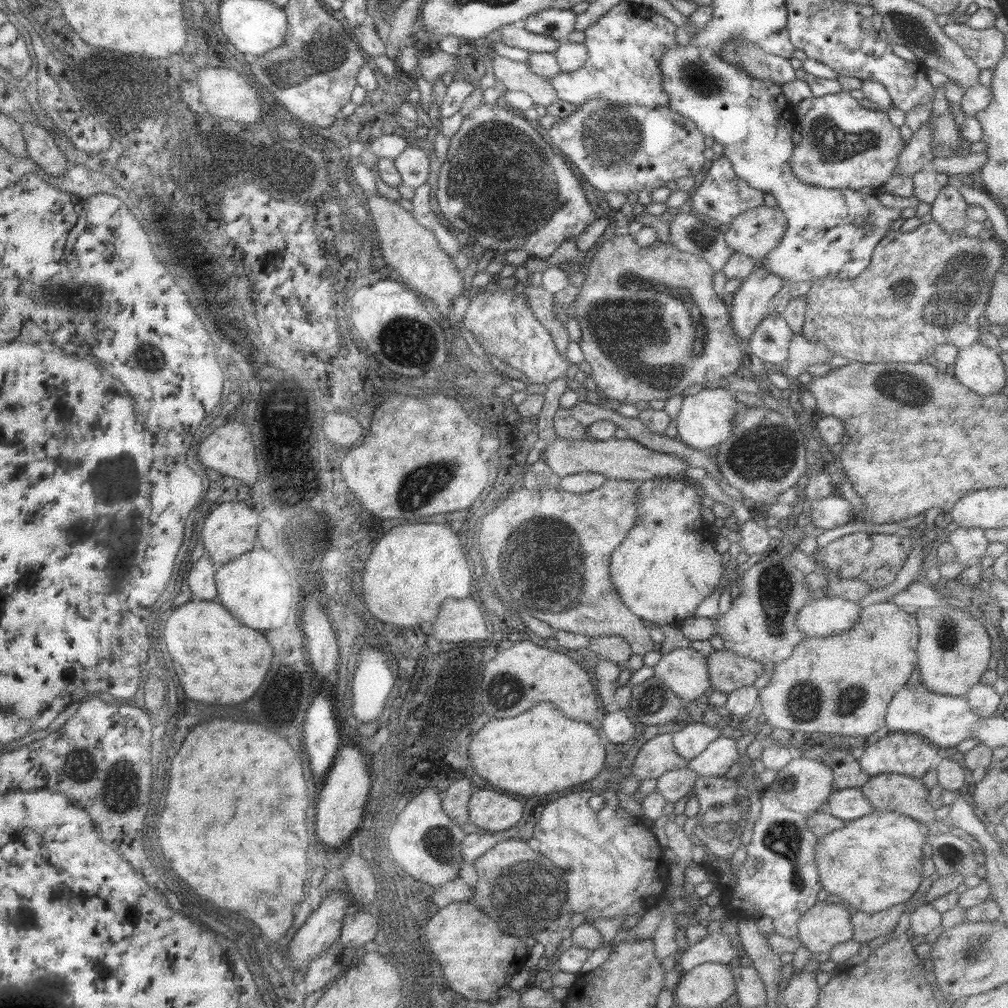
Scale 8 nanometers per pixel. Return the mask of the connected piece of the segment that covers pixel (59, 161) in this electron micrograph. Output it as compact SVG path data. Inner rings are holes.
M19 124L28 160L35 163L45 174L59 177L66 171L68 163L64 154L49 133L38 124Z

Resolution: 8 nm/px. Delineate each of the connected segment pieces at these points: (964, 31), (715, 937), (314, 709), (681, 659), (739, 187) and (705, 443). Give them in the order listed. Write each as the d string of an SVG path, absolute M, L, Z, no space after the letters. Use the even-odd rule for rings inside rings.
M962 20L948 22L941 27L944 36L957 43L967 58L973 61L977 70L992 70L1004 55L1004 37L999 30L985 28L974 30L963 24Z
M720 929L709 932L701 940L687 946L676 959L676 969L680 974L689 972L694 966L707 962L729 964L732 958L739 958L737 950L729 944Z
M319 692L305 712L301 744L309 758L309 768L313 776L324 778L339 746L333 708L325 692Z
M690 646L661 654L652 667L652 677L685 702L693 701L710 690L706 657Z
M717 156L712 159L711 166L707 170L701 185L690 191L687 208L701 220L718 226L729 224L738 214L750 208L761 206L763 195L764 193L749 188L743 180L739 180L735 176L729 160L723 156Z
M708 386L695 395L685 396L680 405L679 412L673 416L677 422L676 439L689 446L689 448L702 450L728 441L737 412L746 407L739 404L734 396L717 386Z

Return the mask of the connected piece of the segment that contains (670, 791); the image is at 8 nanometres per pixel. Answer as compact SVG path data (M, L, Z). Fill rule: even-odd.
M687 767L667 770L655 779L654 791L660 794L666 802L677 802L690 792L695 777L697 777L696 774Z

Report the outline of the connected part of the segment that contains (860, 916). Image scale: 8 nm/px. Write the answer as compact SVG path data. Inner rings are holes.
M903 903L874 914L854 911L854 914L849 918L852 939L855 942L866 944L877 936L891 934L901 913L903 913Z

